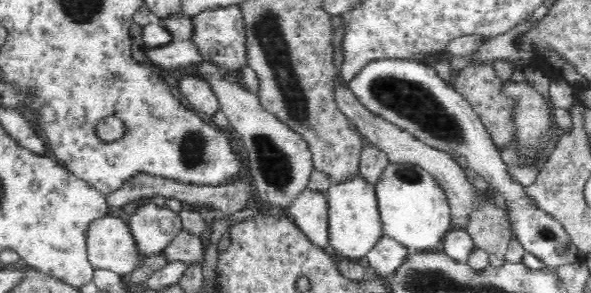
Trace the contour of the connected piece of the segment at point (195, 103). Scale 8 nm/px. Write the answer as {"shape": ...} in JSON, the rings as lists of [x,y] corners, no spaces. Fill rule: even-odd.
{"shape":[[[182,75],[177,79],[177,87],[174,90],[193,111],[204,117],[209,117],[221,109],[210,83],[198,75]]]}

